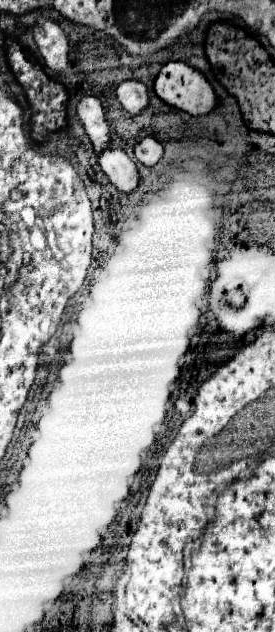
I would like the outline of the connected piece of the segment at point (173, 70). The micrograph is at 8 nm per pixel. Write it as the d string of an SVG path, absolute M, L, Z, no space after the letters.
M170 60L160 68L154 92L166 104L192 116L208 114L216 106L216 94L204 74L178 60Z

